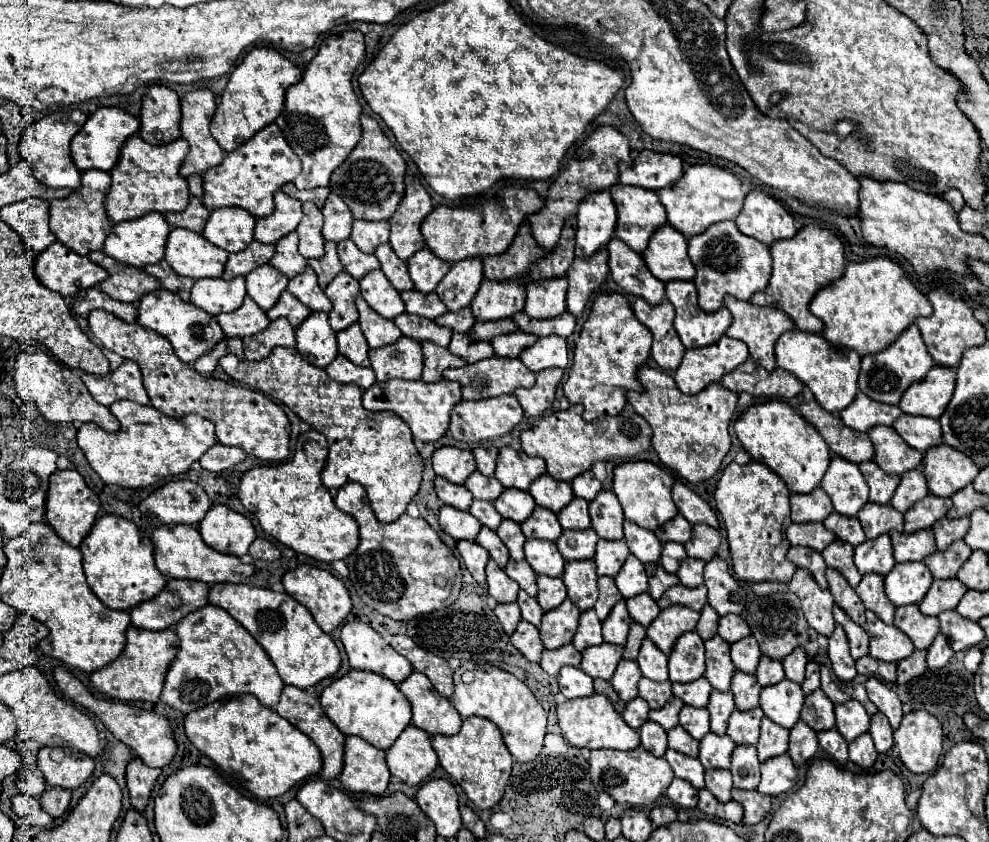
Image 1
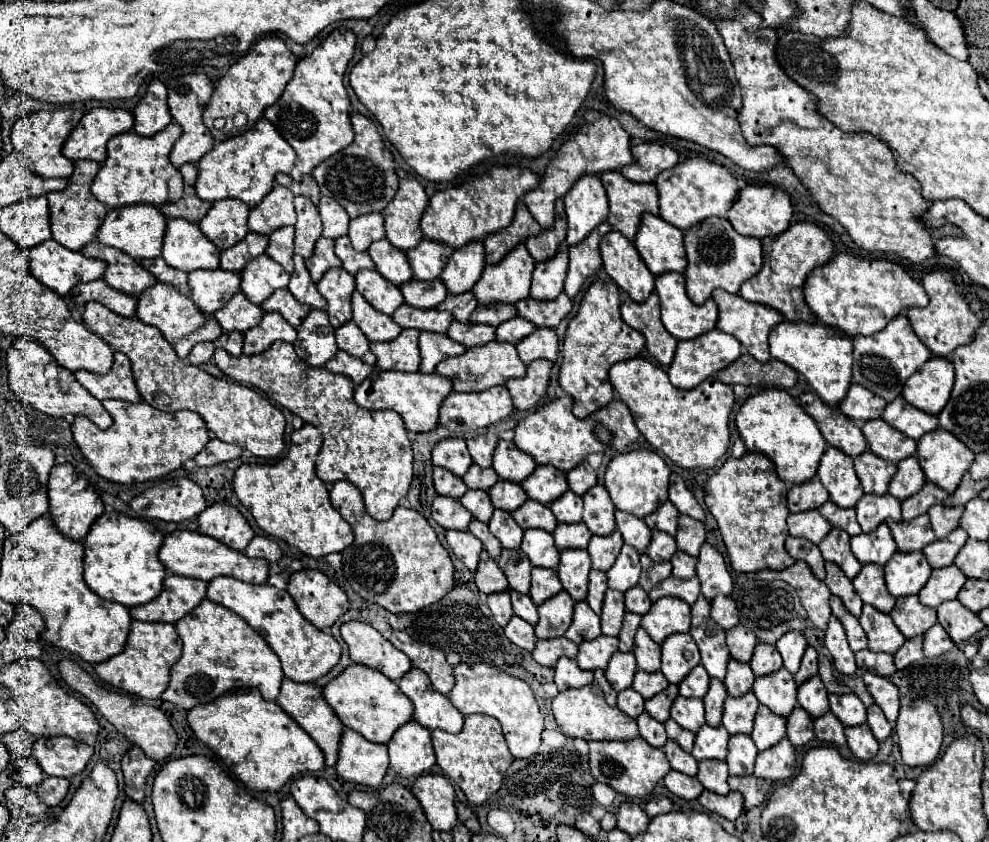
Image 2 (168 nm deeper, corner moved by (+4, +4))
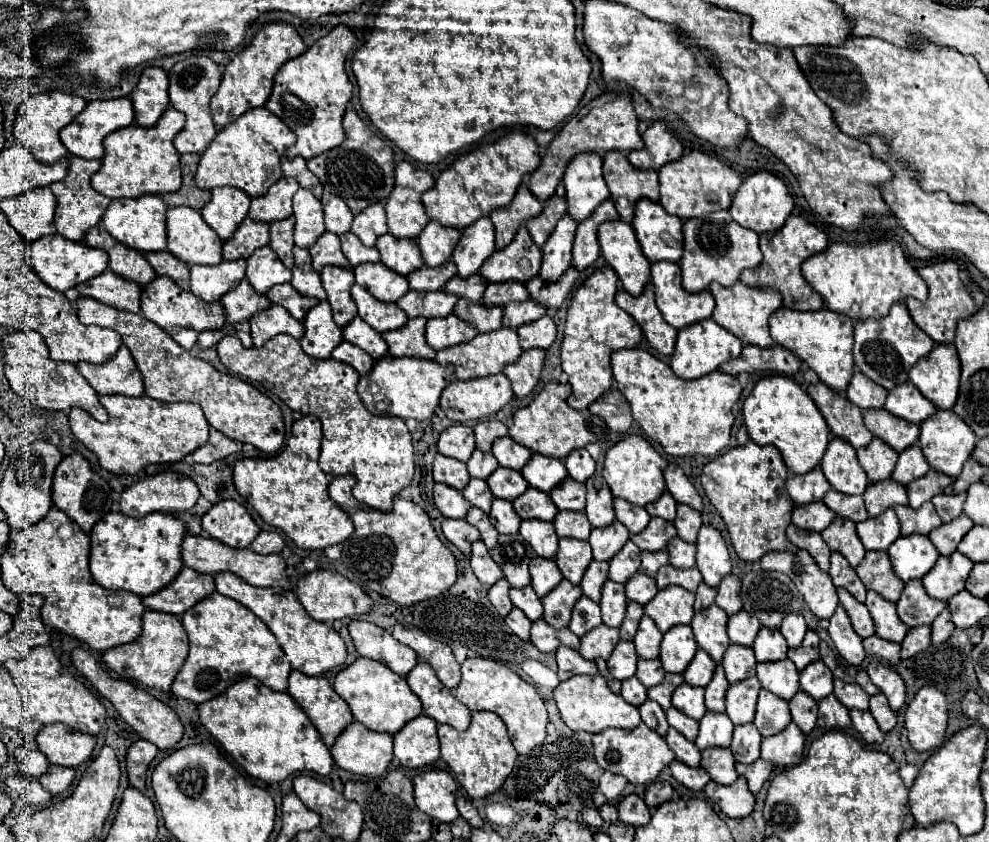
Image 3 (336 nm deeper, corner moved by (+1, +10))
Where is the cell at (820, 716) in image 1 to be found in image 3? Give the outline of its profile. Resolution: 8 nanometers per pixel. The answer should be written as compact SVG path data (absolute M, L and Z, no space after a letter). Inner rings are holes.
M818 660L800 672L800 688L814 700L832 694L832 672Z

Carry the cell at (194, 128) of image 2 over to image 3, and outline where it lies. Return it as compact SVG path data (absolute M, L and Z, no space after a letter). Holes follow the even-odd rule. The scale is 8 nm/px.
M188 56L186 60L172 66L172 70L168 72L168 78L170 78L170 104L176 110L186 114L186 126L176 134L174 146L180 154L192 154L192 152L202 154L218 132L212 122L208 102L214 96L214 92L218 90L222 74L220 74L218 66L212 62L212 58Z

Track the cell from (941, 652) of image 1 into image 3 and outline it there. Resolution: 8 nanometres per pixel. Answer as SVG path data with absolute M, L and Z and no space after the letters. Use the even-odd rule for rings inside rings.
M944 610L932 624L932 644L940 646L942 642L946 642L950 638L952 630L954 630L954 624L950 620L950 612Z

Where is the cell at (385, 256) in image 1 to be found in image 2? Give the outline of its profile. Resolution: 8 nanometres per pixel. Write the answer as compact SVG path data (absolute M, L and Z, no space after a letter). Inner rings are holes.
M385 238L379 240L379 242L373 242L367 252L373 258L381 276L387 278L389 282L401 286L403 282L413 278L413 270L411 270L411 264L407 260L407 254L403 250L395 248Z

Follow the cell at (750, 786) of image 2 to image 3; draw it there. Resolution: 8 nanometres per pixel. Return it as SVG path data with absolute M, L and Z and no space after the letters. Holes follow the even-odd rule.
M758 758L758 762L752 762L752 764L736 764L736 772L748 780L748 788L752 794L758 794L758 790L770 778L772 768L774 766L762 758Z

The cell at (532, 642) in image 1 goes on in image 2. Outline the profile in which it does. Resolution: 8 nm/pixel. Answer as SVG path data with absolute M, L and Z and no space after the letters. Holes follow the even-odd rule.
M513 616L511 620L509 620L509 624L505 626L505 636L515 644L515 646L519 646L519 648L523 648L523 650L529 650L529 652L533 652L533 648L535 648L535 634L533 634L533 626L529 624L529 622L525 622L525 620L521 620L519 616Z

